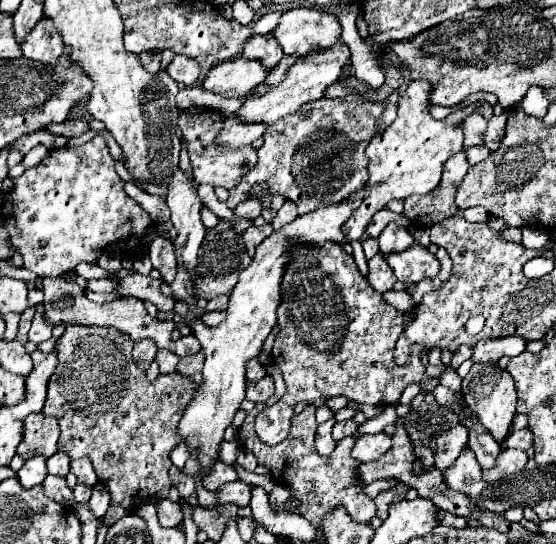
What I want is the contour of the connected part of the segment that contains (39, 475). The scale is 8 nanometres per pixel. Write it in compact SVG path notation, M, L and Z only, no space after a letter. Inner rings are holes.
M37 455L37 457L29 459L29 461L25 461L23 469L17 473L17 479L19 479L19 483L23 487L31 489L35 485L41 485L47 475L49 475L47 473L47 459L41 457L41 455Z

